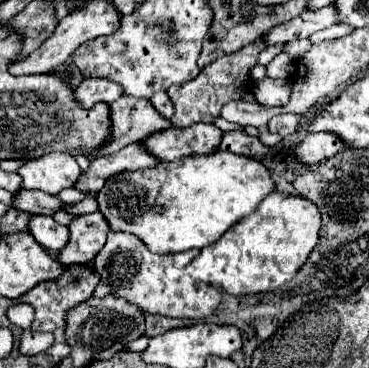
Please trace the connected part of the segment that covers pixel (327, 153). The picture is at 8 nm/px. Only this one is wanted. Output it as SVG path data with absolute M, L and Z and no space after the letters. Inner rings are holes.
M317 132L317 134L309 134L297 148L297 158L305 164L313 164L313 162L321 162L325 158L335 156L337 152L341 152L345 148L345 144L333 136L333 134L325 134L325 132Z

